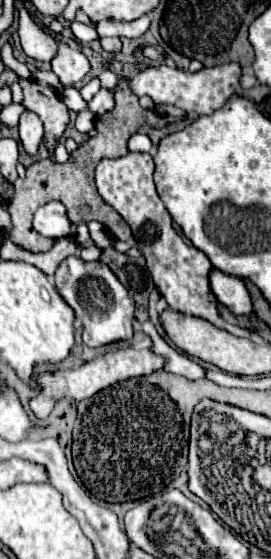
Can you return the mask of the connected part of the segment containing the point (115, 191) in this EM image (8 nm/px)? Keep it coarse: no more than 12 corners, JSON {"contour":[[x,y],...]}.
{"contour":[[151,154],[101,160],[97,192],[129,224],[171,310],[219,316],[207,254],[171,226]]}

